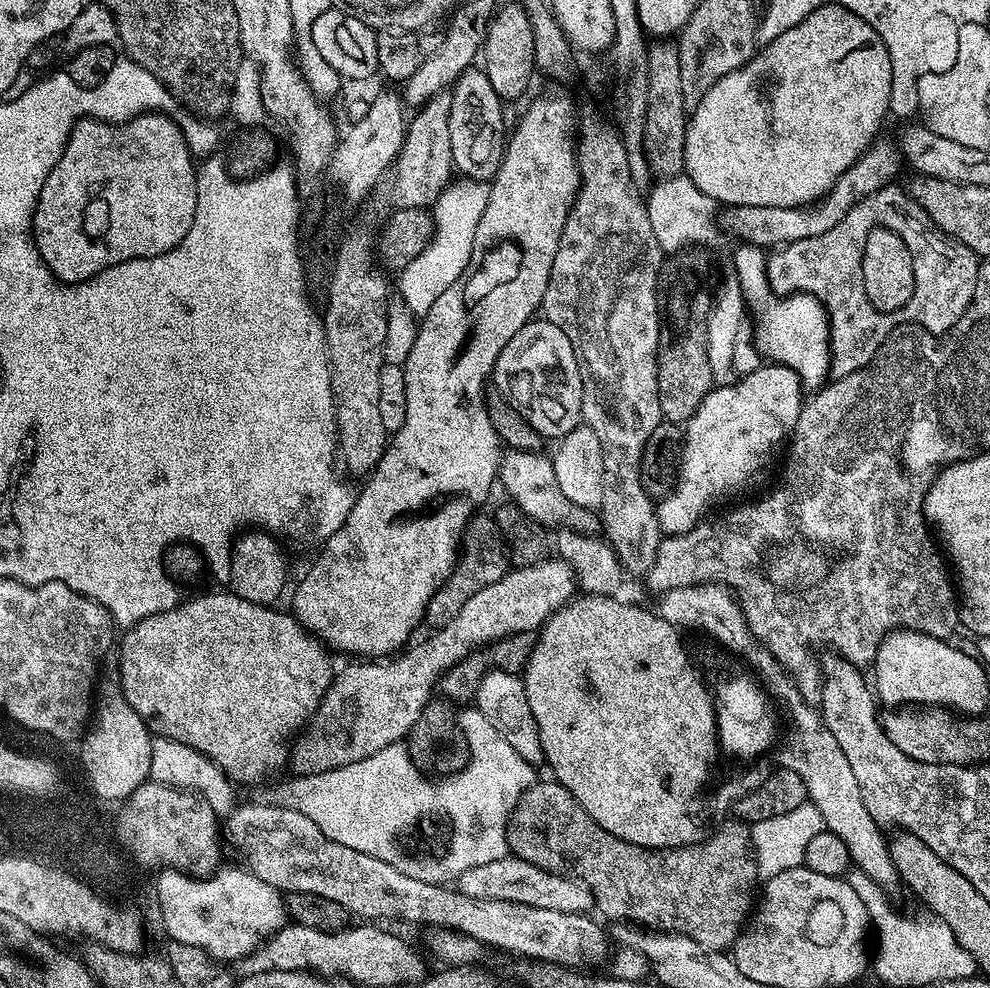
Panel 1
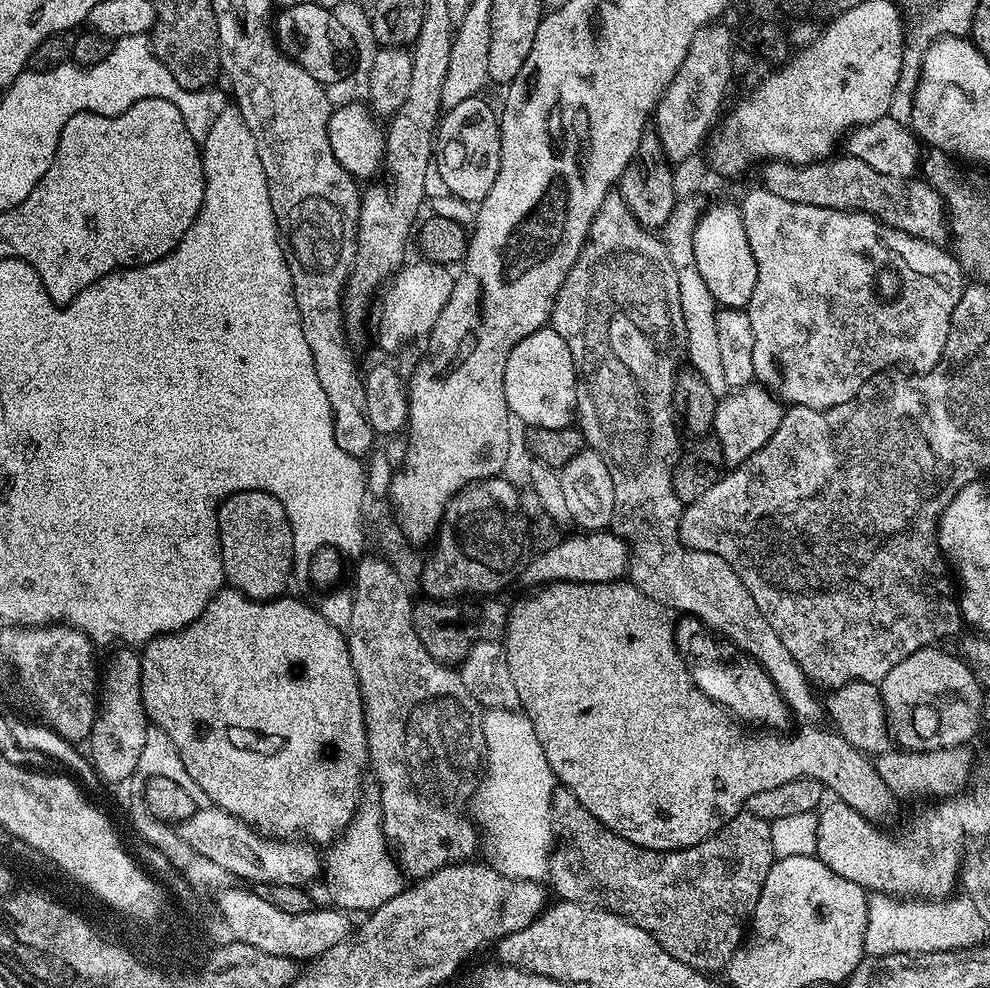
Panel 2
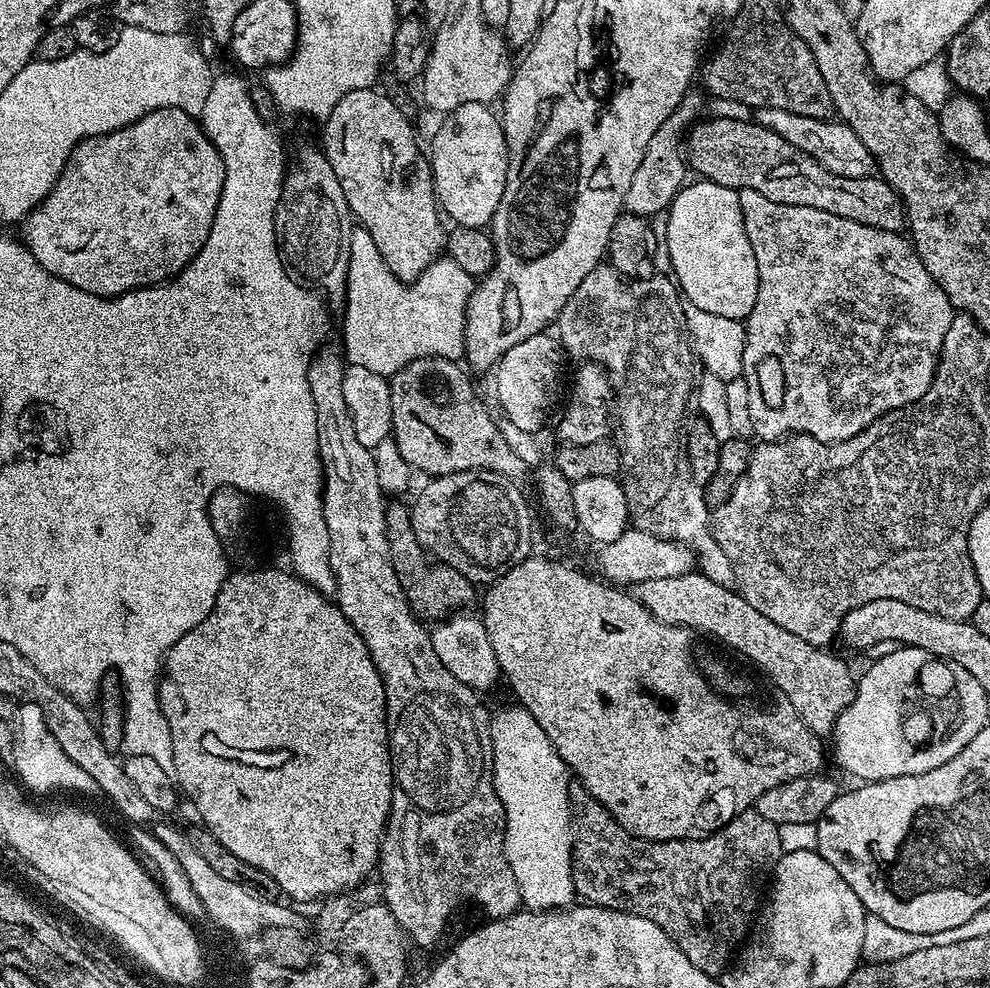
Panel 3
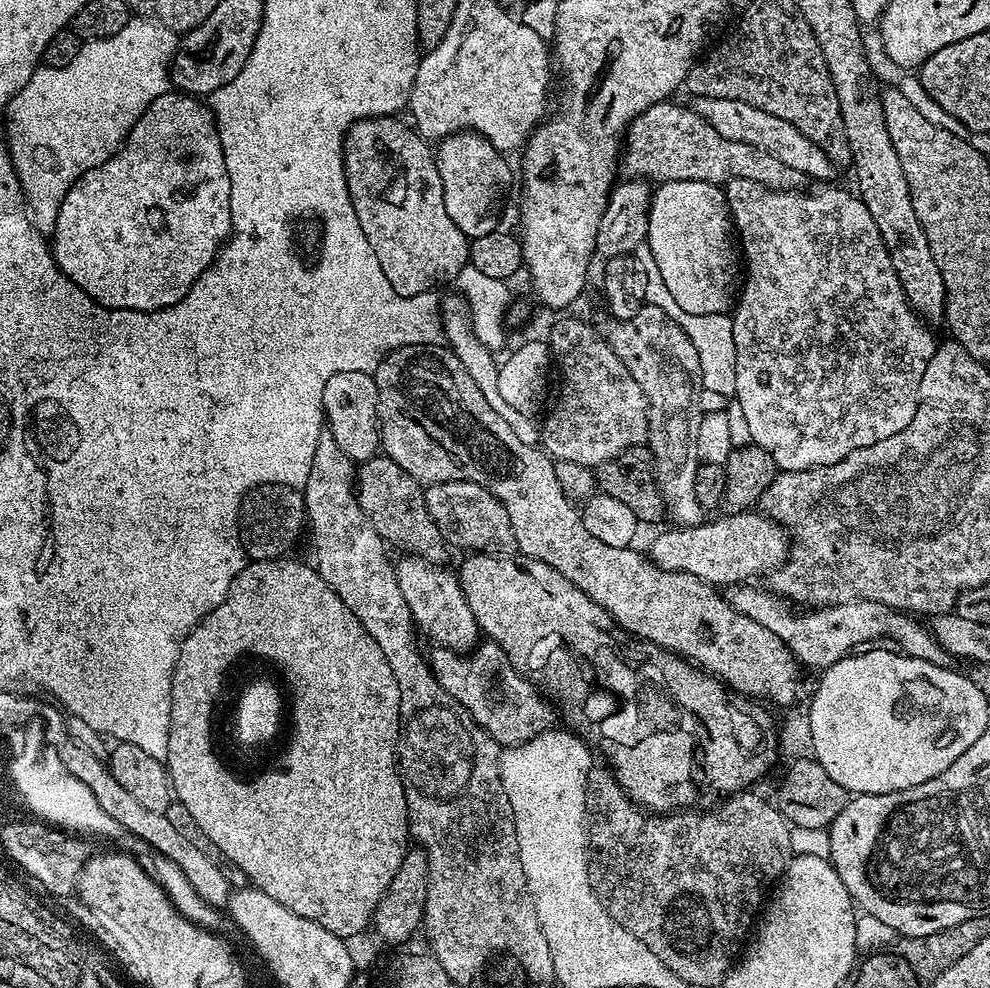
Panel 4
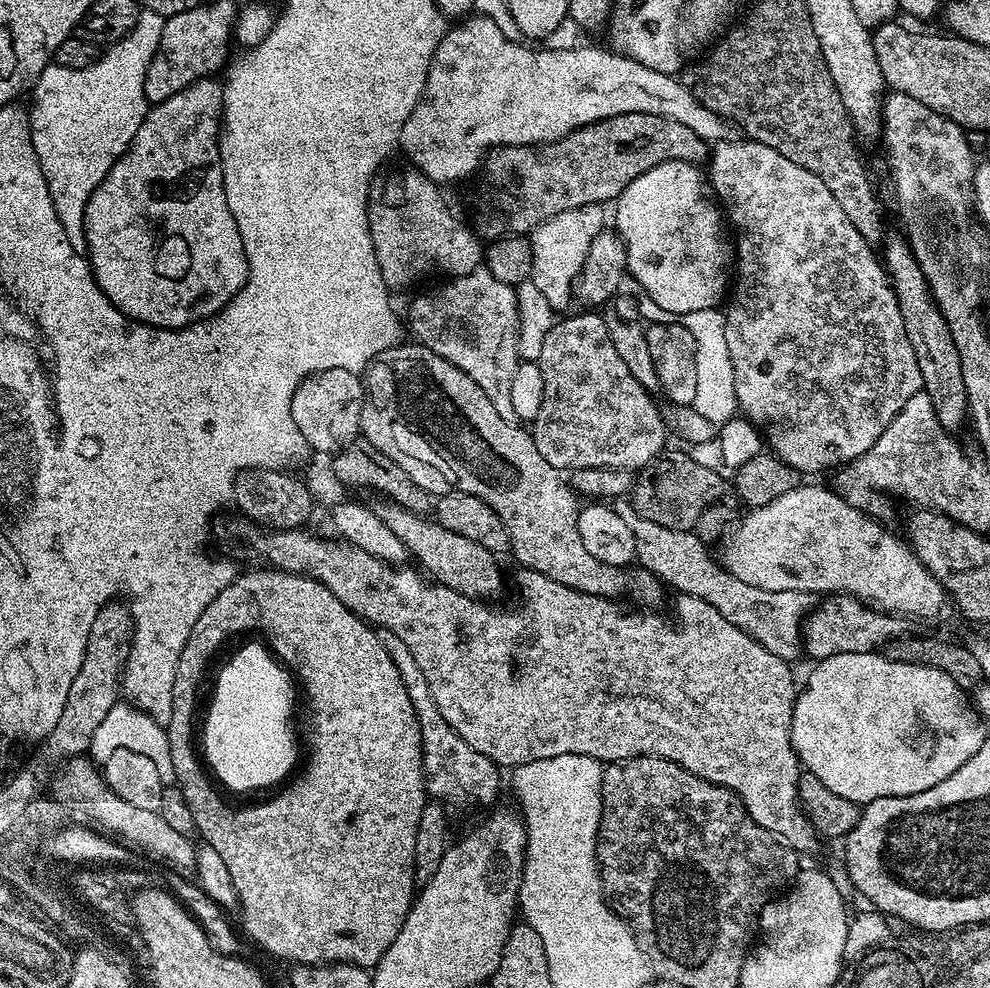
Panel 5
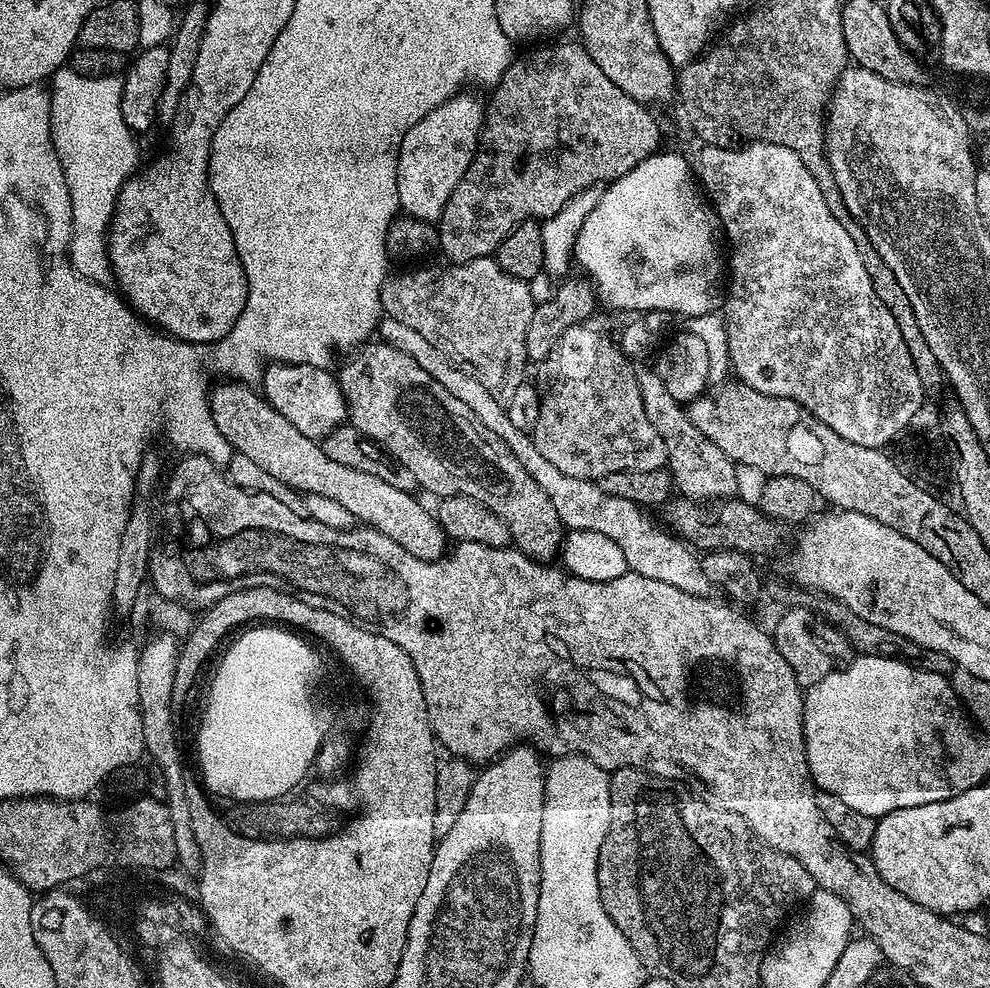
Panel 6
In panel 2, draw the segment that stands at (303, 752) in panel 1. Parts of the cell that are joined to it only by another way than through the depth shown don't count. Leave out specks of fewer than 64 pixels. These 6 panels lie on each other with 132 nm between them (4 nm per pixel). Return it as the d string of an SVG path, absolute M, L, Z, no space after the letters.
M611 530L584 532L580 536L565 535L550 550L533 555L524 567L522 580L532 586L553 582L570 584L610 584L625 579L628 570L629 550L621 536Z

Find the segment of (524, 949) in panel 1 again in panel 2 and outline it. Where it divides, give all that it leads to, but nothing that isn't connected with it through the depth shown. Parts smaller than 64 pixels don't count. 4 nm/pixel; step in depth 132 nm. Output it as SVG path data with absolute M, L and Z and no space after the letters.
M209 806L197 808L190 818L179 821L178 831L183 841L192 846L217 866L222 866L229 877L257 884L298 884L308 886L312 879L322 872L322 856L315 847L296 840L277 840L256 831L251 824L240 820L226 810Z

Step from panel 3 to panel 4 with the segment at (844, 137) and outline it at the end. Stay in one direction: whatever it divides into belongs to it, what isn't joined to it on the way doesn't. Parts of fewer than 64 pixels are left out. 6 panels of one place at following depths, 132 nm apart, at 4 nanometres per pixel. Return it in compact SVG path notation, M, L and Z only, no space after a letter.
M697 96L690 106L698 115L706 118L706 122L710 122L710 126L714 126L714 130L718 130L718 134L722 134L724 138L730 138L732 142L746 142L750 146L758 146L758 150L766 150L766 154L774 154L778 162L786 162L786 166L798 170L801 177L813 176L820 180L816 182L835 181L832 179L838 172L837 165L832 163L830 157L817 144L810 142L810 138L806 138L806 134L802 134L798 126L790 126L786 118L766 114L766 110L758 110L758 106L750 106L747 102L738 102L734 98Z

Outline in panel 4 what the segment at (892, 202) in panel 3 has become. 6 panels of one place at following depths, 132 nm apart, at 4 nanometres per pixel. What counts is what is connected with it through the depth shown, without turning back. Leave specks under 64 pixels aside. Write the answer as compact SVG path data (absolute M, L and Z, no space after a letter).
M665 102L650 106L632 119L622 141L622 168L629 177L643 178L649 182L689 180L727 185L729 180L746 178L767 188L796 190L802 177L798 170L778 162L774 154L758 150L746 142L732 142L724 138L706 122L691 106Z

